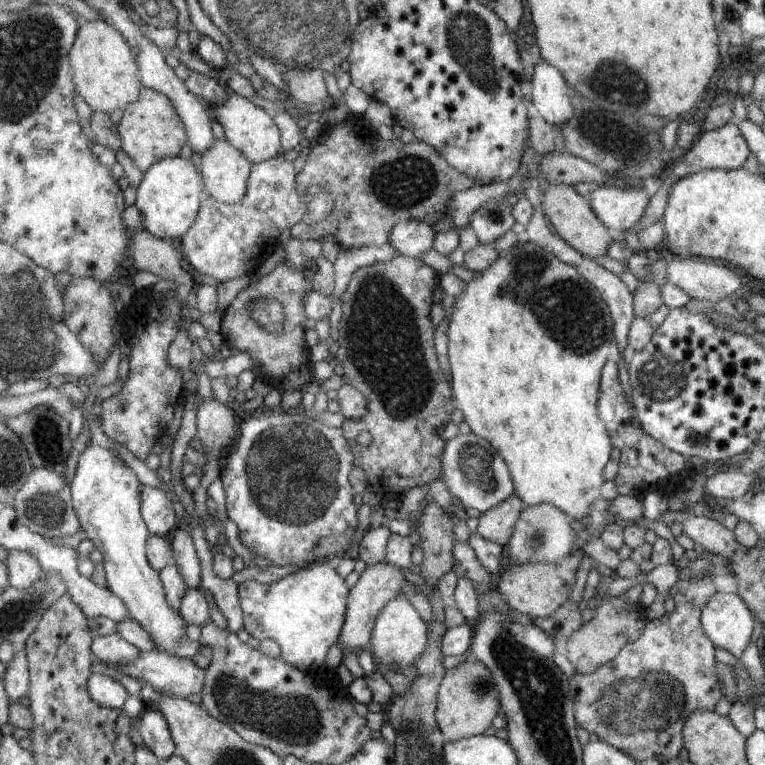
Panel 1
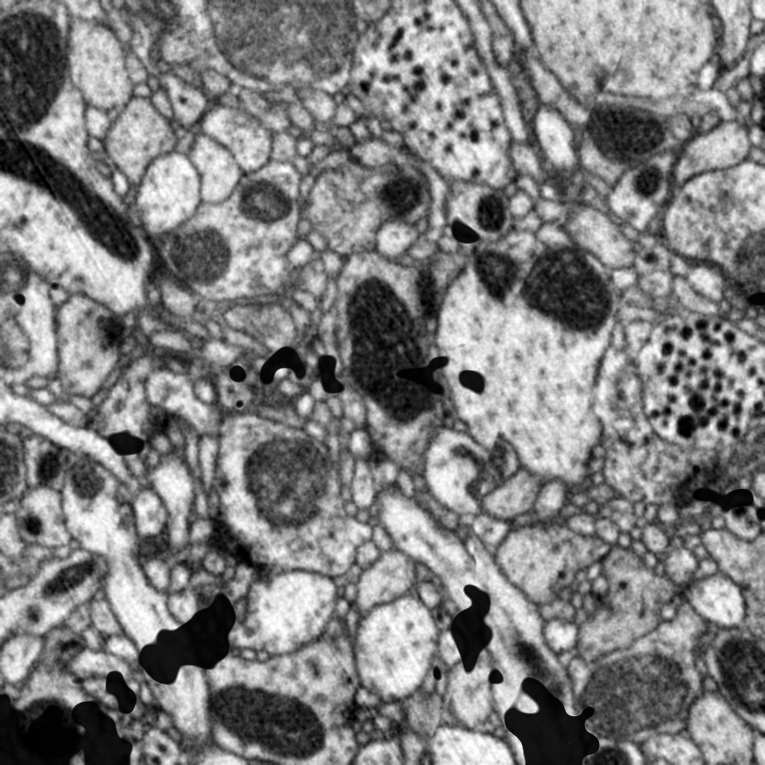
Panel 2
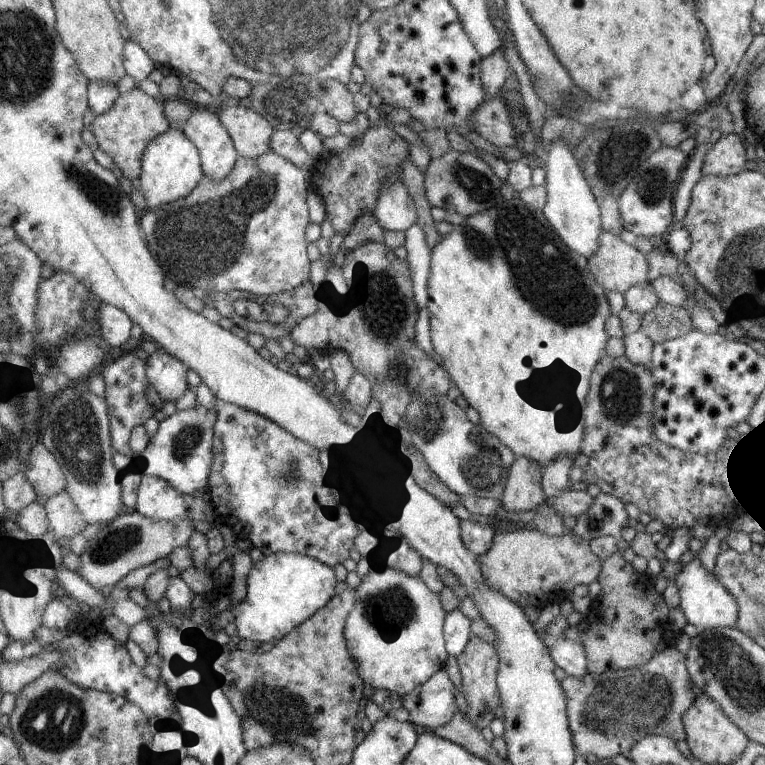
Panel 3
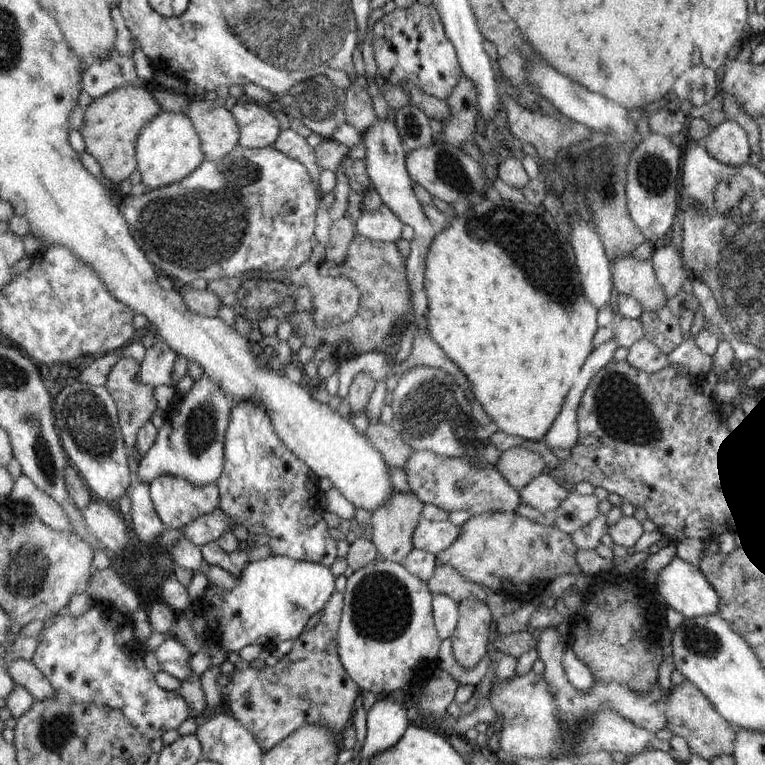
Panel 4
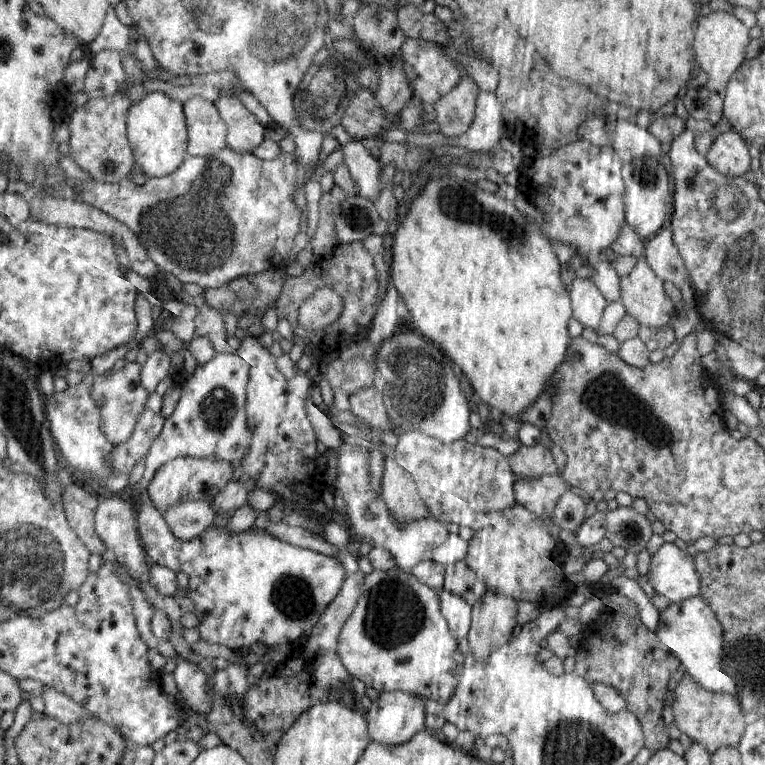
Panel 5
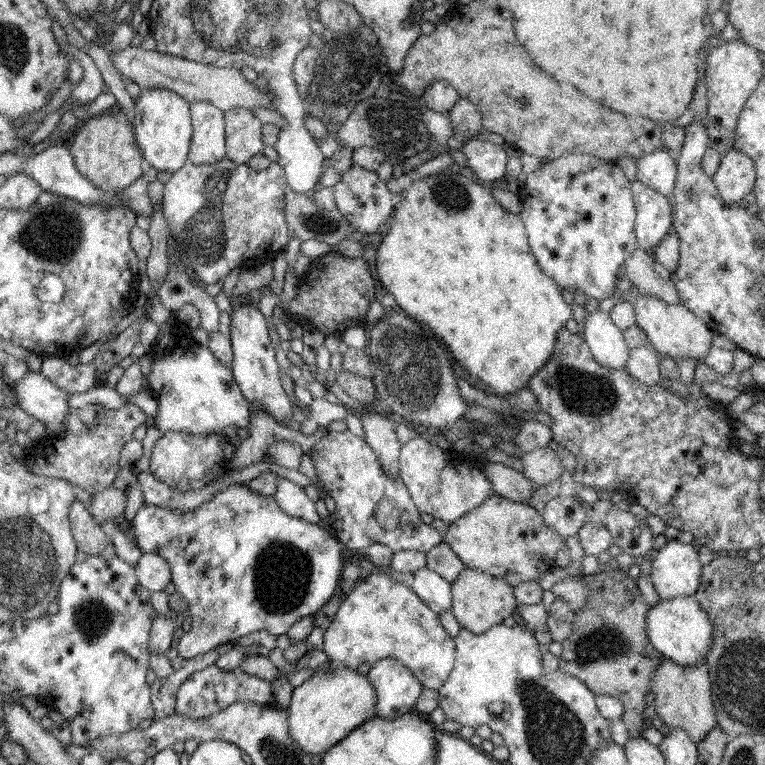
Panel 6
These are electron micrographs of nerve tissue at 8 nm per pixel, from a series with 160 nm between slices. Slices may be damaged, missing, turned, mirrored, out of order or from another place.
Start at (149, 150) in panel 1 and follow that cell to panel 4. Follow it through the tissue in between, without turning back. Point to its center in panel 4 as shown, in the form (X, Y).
(112, 125)

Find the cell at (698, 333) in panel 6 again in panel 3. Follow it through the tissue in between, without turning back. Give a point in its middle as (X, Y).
(616, 266)

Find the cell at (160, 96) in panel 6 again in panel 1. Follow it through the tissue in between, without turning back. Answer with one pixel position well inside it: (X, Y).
(172, 192)

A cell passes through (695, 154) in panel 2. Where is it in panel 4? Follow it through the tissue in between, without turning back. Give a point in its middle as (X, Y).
(728, 144)

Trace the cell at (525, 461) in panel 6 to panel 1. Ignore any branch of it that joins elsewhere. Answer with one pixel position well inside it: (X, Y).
(498, 525)

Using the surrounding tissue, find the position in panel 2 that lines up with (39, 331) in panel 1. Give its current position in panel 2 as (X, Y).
(36, 341)

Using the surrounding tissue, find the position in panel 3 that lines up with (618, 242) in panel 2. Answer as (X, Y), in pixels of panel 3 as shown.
(615, 252)

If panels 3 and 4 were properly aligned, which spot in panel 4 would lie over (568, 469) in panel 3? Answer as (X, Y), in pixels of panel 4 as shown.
(556, 462)

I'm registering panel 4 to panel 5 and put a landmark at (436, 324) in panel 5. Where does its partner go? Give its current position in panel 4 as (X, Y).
(453, 330)

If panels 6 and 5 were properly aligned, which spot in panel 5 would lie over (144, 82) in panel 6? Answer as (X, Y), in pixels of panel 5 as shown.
(135, 72)

